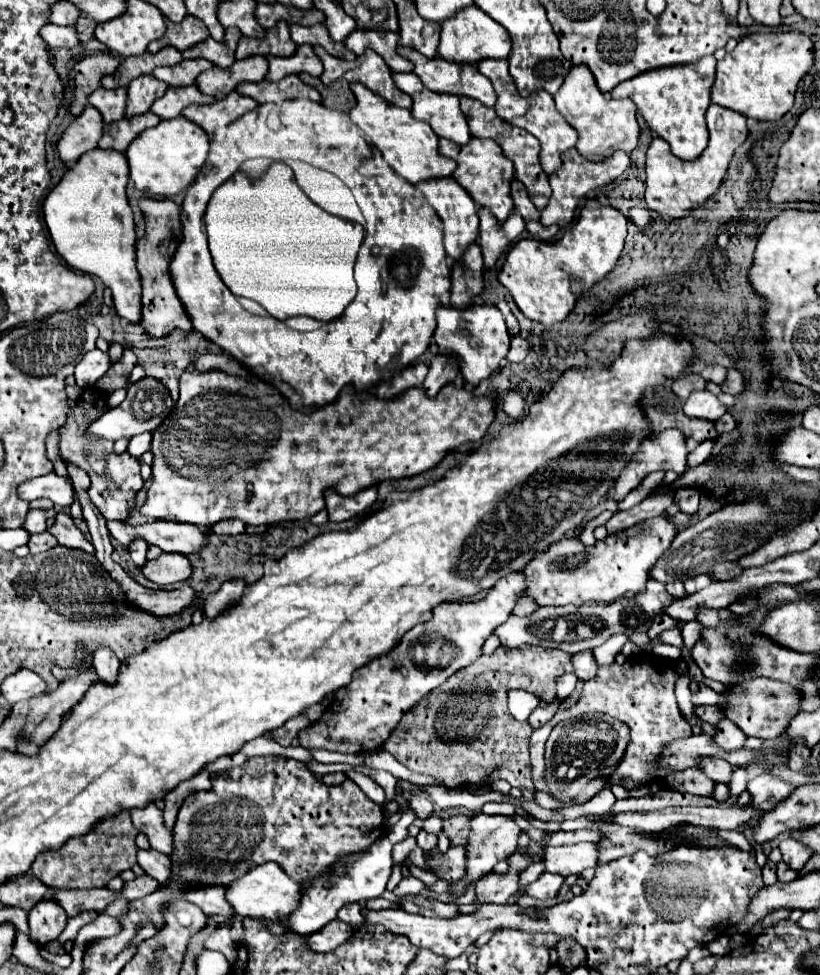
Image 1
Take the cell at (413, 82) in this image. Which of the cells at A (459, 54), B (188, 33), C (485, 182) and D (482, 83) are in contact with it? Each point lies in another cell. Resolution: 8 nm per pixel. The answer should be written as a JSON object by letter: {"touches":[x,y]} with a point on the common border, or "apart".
{"A":"apart","B":"apart","C":{"touches":[454,142]},"D":{"touches":[431,89]}}

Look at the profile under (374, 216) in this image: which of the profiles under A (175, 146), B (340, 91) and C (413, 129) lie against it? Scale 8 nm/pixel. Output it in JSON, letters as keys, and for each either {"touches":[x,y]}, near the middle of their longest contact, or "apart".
{"A":{"touches":[202,166]},"B":{"touches":[333,108]},"C":{"touches":[357,125]}}

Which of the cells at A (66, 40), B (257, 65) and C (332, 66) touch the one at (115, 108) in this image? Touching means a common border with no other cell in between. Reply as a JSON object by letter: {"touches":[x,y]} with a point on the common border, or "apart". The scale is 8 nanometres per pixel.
{"A":"apart","B":"apart","C":"apart"}

